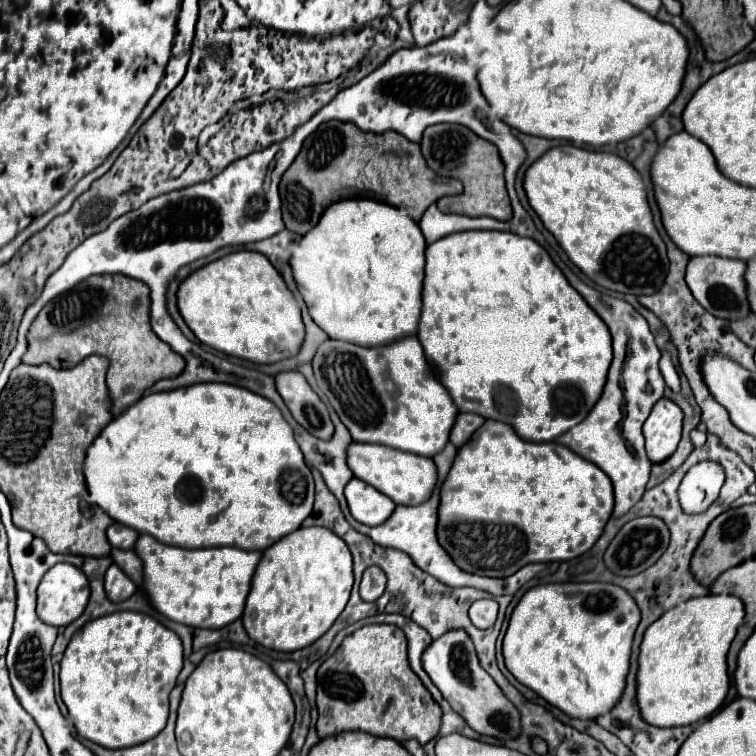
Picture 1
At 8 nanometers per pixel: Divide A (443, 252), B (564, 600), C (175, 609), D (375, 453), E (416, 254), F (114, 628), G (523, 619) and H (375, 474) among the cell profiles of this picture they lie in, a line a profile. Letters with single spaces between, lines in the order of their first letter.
A
B G
C
D H
E
F

